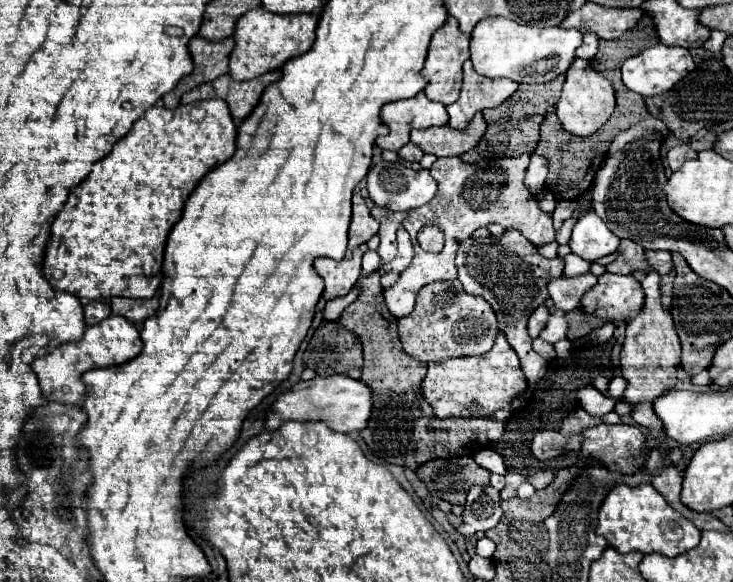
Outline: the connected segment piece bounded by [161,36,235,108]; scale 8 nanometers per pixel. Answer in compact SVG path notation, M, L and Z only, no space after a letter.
M193 36L189 40L189 52L193 58L193 72L185 78L179 80L179 84L167 92L161 100L165 108L177 108L179 100L185 92L197 88L199 84L211 82L223 74L227 74L227 62L229 62L229 54L233 50L235 42L233 38L227 38L225 42L209 42L203 40L199 36Z

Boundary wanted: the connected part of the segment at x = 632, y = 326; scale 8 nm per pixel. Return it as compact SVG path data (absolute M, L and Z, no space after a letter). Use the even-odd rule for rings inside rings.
M631 241L627 246L620 246L617 250L617 260L607 264L607 270L613 274L623 274L623 272L645 272L645 280L643 280L643 290L645 290L645 304L641 308L639 314L635 314L633 318L627 320L627 334L625 334L625 342L621 348L621 376L627 380L627 388L623 392L623 400L629 404L635 404L635 410L631 412L633 420L645 428L649 428L653 432L651 438L647 438L647 446L663 446L657 436L663 432L661 420L657 418L657 414L653 412L653 398L661 396L665 390L673 388L677 382L675 376L675 368L679 366L679 356L681 356L681 346L679 346L679 338L671 320L671 314L663 308L661 304L661 290L659 290L659 280L661 276L655 274L655 270L651 270L647 266L645 260L645 250ZM627 264L635 264L631 270L627 270Z

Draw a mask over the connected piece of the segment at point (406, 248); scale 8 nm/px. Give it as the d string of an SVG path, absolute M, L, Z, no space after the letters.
M405 228L397 230L397 242L399 242L397 256L391 260L391 264L383 264L379 268L381 272L403 272L411 264L411 260L413 260L413 244L411 244L411 238L409 238Z

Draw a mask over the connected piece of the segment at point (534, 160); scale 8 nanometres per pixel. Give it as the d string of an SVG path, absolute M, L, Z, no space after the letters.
M533 154L531 156L531 164L527 168L527 176L525 176L525 184L533 194L539 194L545 186L545 178L549 174L549 162L547 158Z

